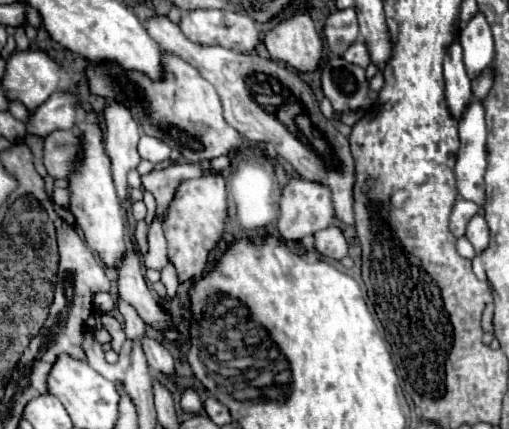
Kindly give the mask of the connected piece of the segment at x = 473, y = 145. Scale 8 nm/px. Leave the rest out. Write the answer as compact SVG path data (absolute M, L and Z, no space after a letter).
M484 72L480 78L472 80L472 102L466 108L458 130L460 130L460 150L458 150L458 160L454 166L454 174L456 174L456 188L458 194L464 200L470 200L474 204L478 204L478 208L484 206L486 202L486 184L484 184L484 174L486 174L486 124L484 124L484 108L482 108L482 100L486 98L488 90L492 86L492 72Z

